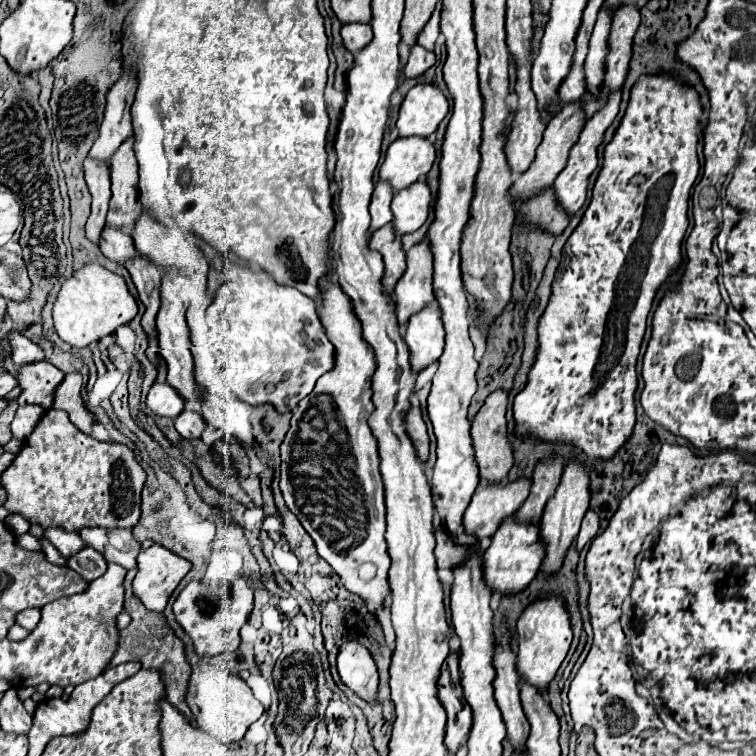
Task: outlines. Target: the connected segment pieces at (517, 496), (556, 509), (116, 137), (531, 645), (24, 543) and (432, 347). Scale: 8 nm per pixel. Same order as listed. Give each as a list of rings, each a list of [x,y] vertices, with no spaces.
[[[518,480],[512,484],[486,484],[482,482],[470,506],[464,512],[464,530],[466,534],[482,538],[492,538],[500,522],[512,516],[530,490],[530,480]]]
[[[570,462],[564,468],[562,482],[560,482],[556,494],[546,504],[546,510],[544,510],[542,520],[540,520],[540,540],[544,542],[544,552],[546,552],[544,560],[542,560],[542,574],[544,576],[554,576],[562,568],[566,552],[572,546],[572,542],[576,540],[576,536],[578,536],[580,522],[582,522],[582,518],[584,518],[584,514],[588,510],[588,500],[590,500],[588,482],[590,482],[588,472],[580,464]]]
[[[128,74],[120,76],[118,84],[110,88],[104,120],[100,126],[100,136],[90,148],[90,158],[110,166],[110,160],[114,152],[120,148],[120,144],[126,138],[134,136],[132,116],[130,116],[134,90],[136,90],[136,80],[134,76],[128,76]]]
[[[550,596],[546,600],[538,600],[524,610],[518,620],[518,652],[516,652],[516,670],[518,676],[524,678],[530,686],[536,686],[540,694],[546,694],[550,680],[556,676],[562,660],[572,642],[572,628],[568,620],[568,612],[564,610],[564,602],[558,596]]]
[[[29,532],[17,536],[18,545],[26,550],[43,551],[42,546],[37,538]]]
[[[430,302],[408,320],[404,340],[410,348],[410,364],[414,372],[420,372],[440,360],[444,352],[444,328],[436,302]]]

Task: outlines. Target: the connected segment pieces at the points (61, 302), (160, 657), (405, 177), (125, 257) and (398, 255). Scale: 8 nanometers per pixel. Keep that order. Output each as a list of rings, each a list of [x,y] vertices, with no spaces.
[[[86,264],[62,284],[52,308],[52,318],[56,332],[64,342],[76,348],[84,348],[112,334],[118,326],[128,324],[136,312],[138,304],[130,296],[122,276],[106,270],[100,264]]]
[[[136,568],[128,570],[126,580],[124,580],[124,588],[126,588],[126,602],[124,602],[124,610],[132,616],[132,624],[126,630],[120,630],[120,648],[112,660],[112,664],[122,664],[122,662],[130,662],[136,660],[142,664],[142,668],[152,668],[156,672],[160,672],[160,678],[164,682],[164,690],[166,690],[166,698],[170,700],[170,704],[174,704],[184,716],[190,716],[188,706],[184,704],[184,694],[186,694],[186,684],[188,684],[188,676],[190,676],[190,666],[184,658],[184,644],[174,636],[172,628],[168,626],[164,614],[154,614],[148,608],[144,608],[144,604],[134,596],[132,592],[132,580],[136,576]]]
[[[410,136],[390,144],[386,158],[378,170],[378,178],[388,182],[394,192],[424,180],[436,160],[436,150],[430,140]]]
[[[108,226],[104,228],[104,244],[100,244],[100,250],[106,258],[110,258],[118,264],[134,260],[138,256],[132,236],[126,232],[120,232],[116,228],[108,228]]]
[[[386,224],[378,232],[374,232],[374,236],[370,238],[370,250],[376,250],[382,254],[384,258],[382,286],[386,292],[392,292],[406,268],[406,254],[402,250],[400,240],[392,232],[392,224]]]

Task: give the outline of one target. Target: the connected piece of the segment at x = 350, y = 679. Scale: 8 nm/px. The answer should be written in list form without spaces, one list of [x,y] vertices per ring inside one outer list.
[[[352,642],[352,644],[344,644],[344,648],[340,648],[338,674],[340,674],[342,682],[352,692],[356,692],[356,696],[360,696],[366,702],[376,702],[378,672],[376,672],[376,664],[374,664],[370,652],[364,646]]]

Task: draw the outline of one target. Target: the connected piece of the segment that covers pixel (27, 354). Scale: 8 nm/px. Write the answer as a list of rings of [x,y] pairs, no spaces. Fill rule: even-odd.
[[[10,330],[8,340],[10,340],[10,348],[12,348],[12,362],[16,366],[22,366],[22,364],[28,364],[28,362],[36,362],[36,360],[44,358],[42,348],[36,346],[32,340],[28,340],[20,332]]]

